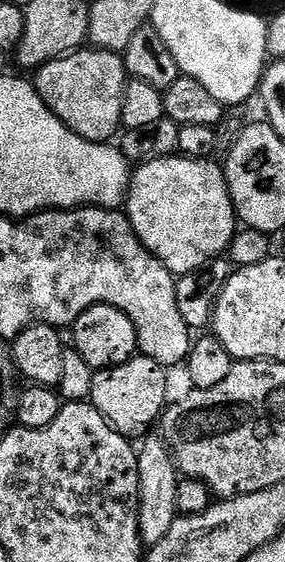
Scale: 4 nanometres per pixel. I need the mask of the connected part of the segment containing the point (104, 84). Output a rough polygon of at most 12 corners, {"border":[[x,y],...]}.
{"border":[[82,47],[32,83],[84,141],[122,128],[122,54]]}

